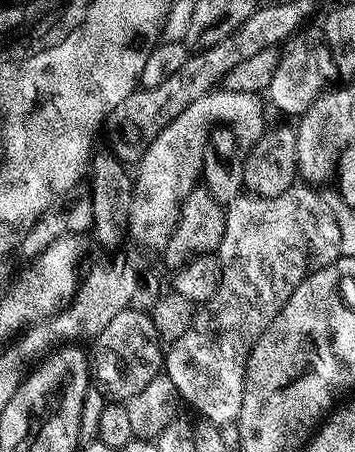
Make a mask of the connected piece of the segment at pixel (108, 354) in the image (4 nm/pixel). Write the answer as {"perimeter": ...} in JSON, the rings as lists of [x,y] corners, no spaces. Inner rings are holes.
{"perimeter":[[[137,306],[120,310],[120,314],[116,314],[116,318],[112,318],[112,322],[108,322],[108,326],[104,326],[104,330],[100,330],[100,334],[93,337],[92,344],[94,344],[95,352],[90,356],[92,380],[97,387],[99,384],[110,395],[107,397],[111,401],[125,402],[130,400],[132,394],[140,394],[140,390],[144,390],[144,386],[148,386],[148,382],[152,382],[152,378],[156,378],[163,371],[164,344],[154,325],[154,317],[149,311],[141,312]]]}

